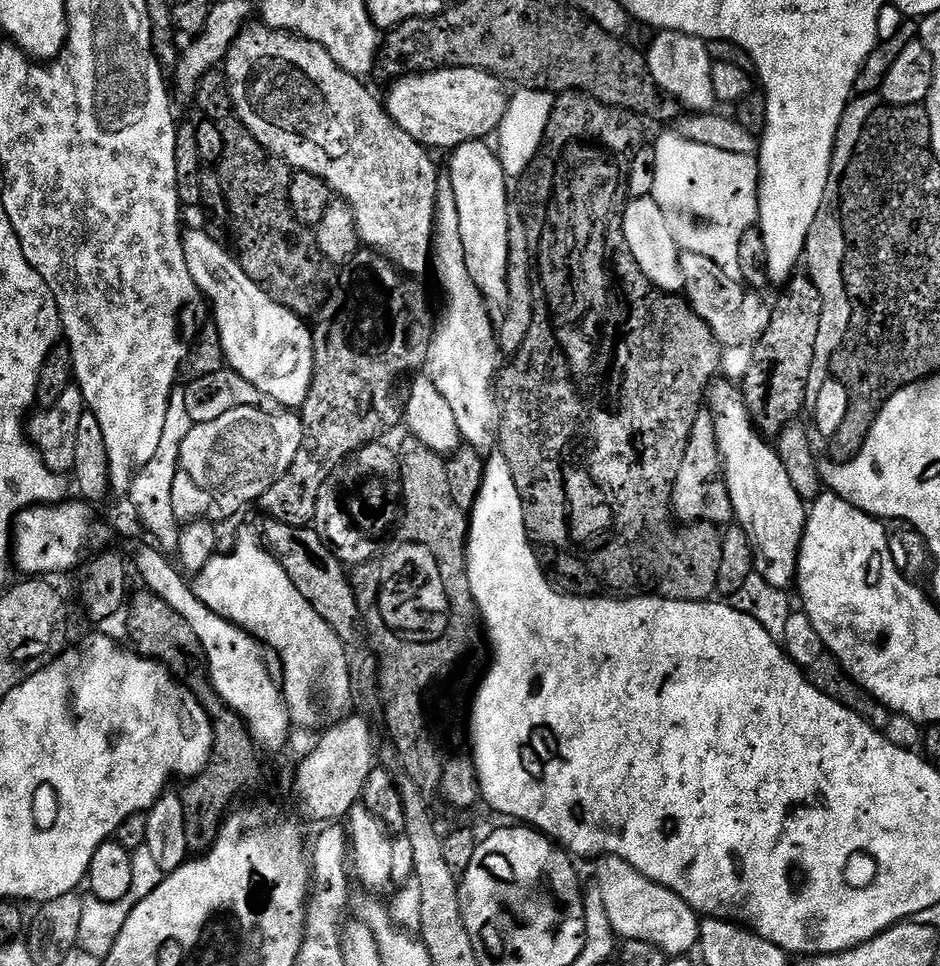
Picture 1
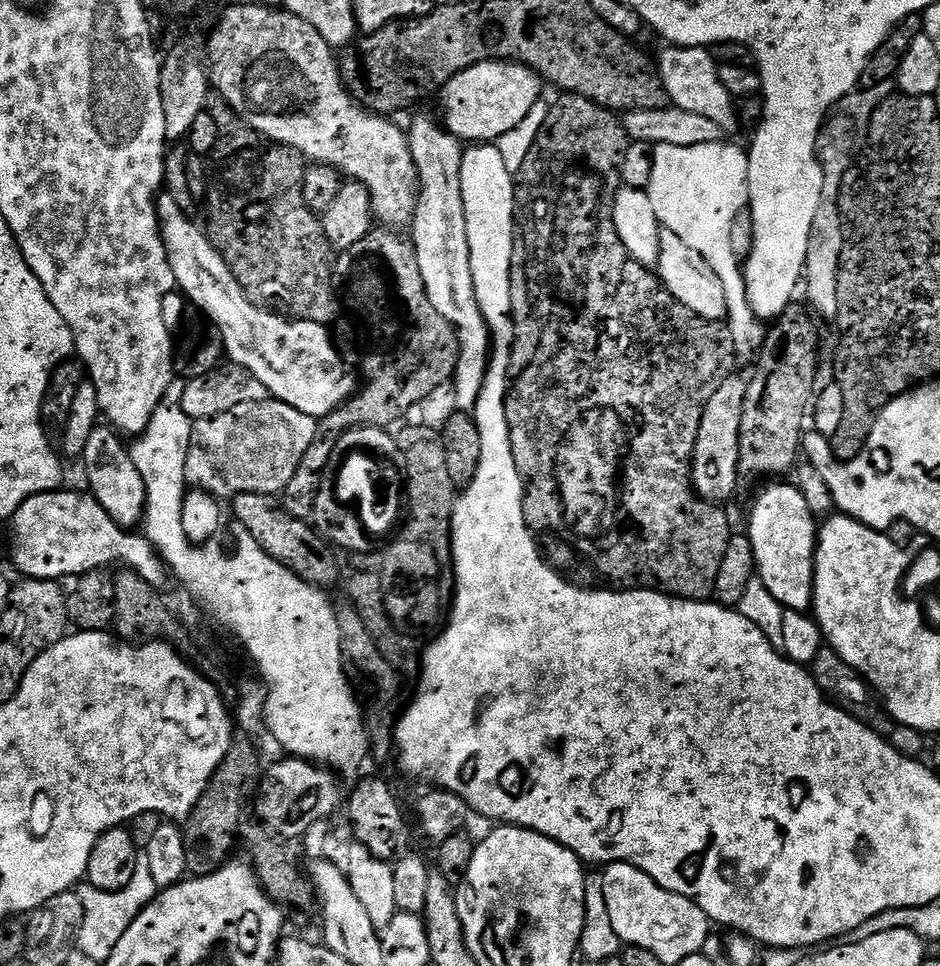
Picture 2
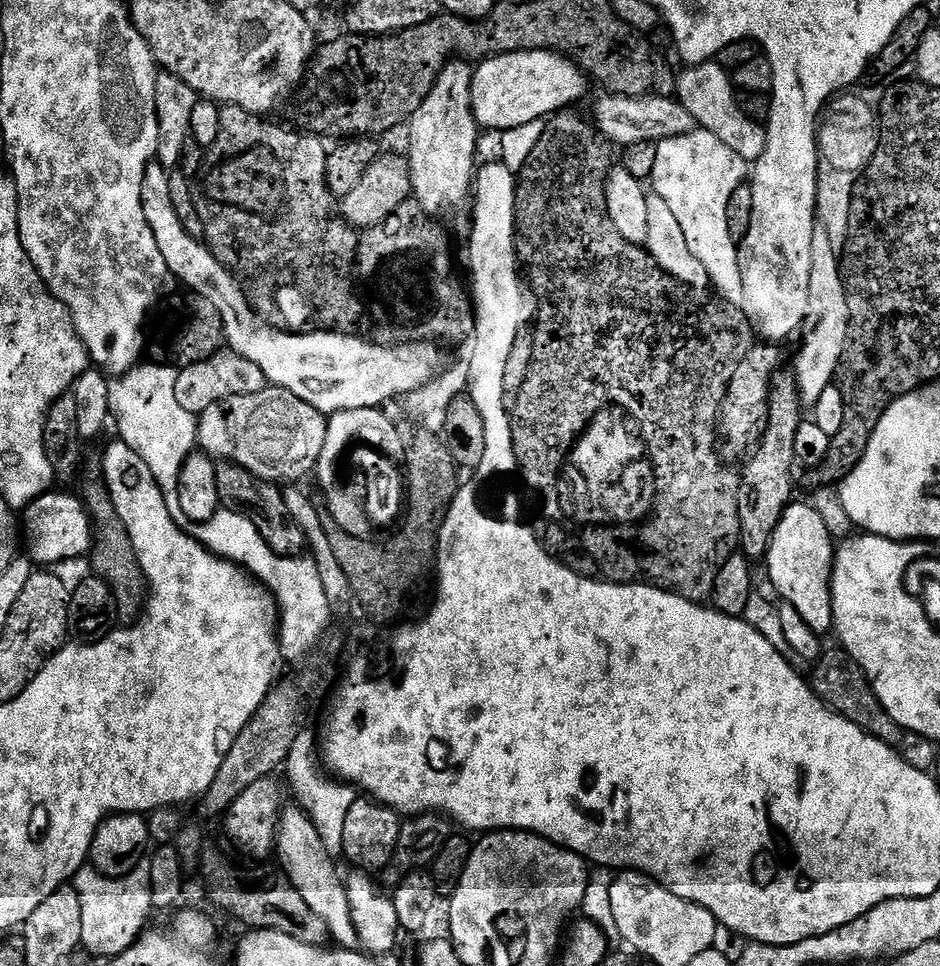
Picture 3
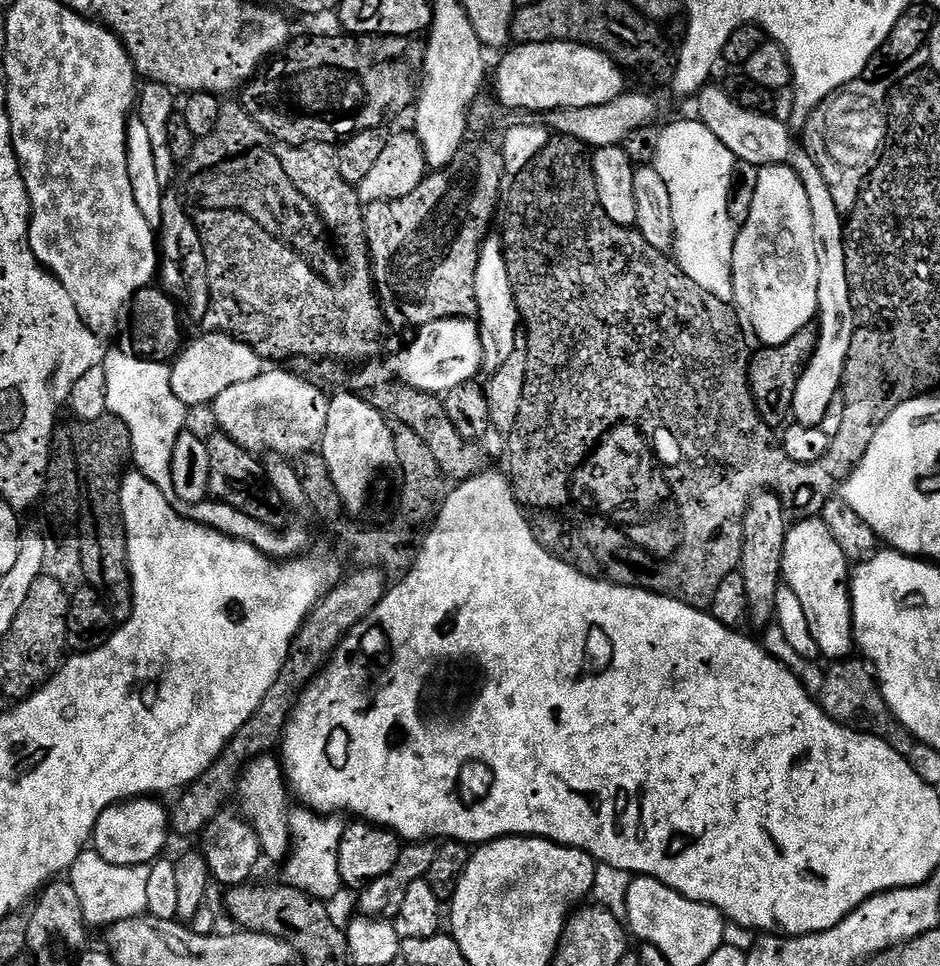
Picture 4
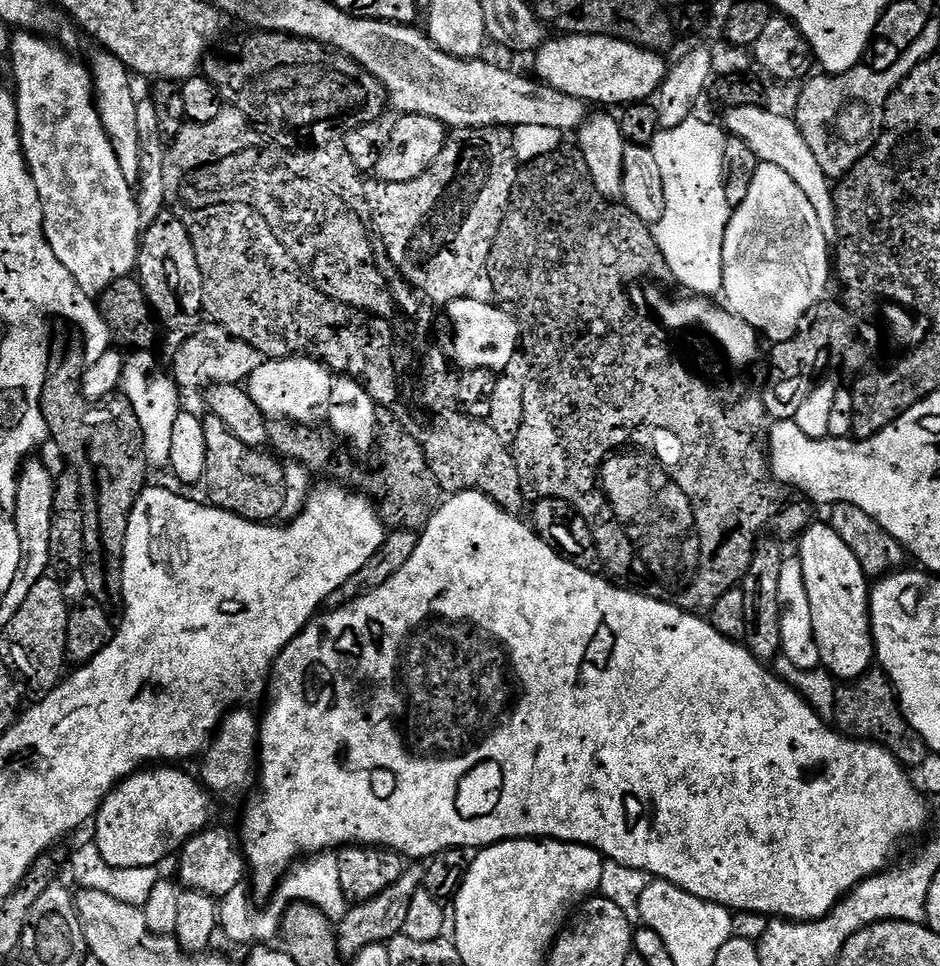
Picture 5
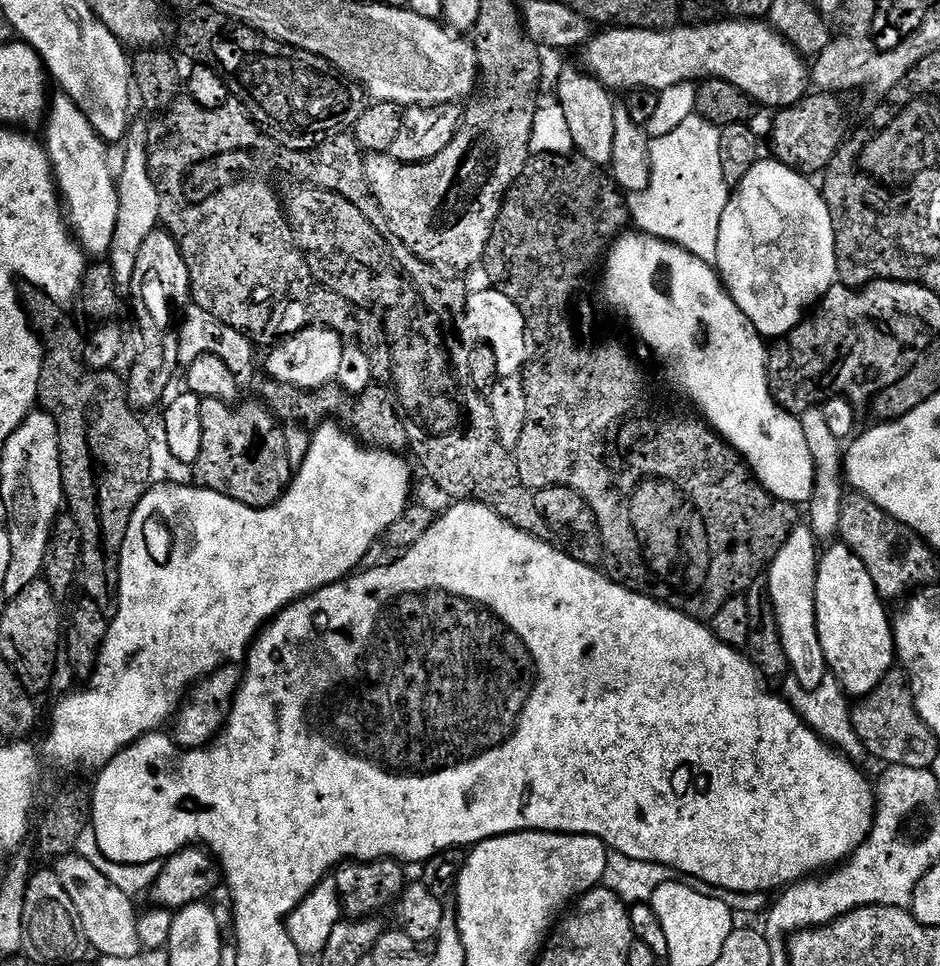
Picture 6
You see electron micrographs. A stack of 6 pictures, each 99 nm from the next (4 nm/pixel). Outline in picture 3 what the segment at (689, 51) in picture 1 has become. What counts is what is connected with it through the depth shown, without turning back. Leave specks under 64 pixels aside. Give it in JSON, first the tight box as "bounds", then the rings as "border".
{"bounds":[675,62,768,162],"border":[[[709,62],[694,64],[683,70],[685,72],[679,73],[676,82],[675,95],[680,104],[686,106],[690,114],[694,114],[697,125],[714,134],[726,146],[730,146],[730,150],[734,150],[734,154],[738,154],[743,160],[749,162],[759,160],[764,153],[768,134],[757,121],[744,113],[741,101],[734,91],[729,69],[723,68],[719,62]]]}

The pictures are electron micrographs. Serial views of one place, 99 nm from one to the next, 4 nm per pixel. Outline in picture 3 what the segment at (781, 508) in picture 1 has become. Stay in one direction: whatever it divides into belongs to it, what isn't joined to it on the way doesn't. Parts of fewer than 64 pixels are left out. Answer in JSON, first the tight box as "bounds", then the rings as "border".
{"bounds":[766,502,835,638],"border":[[[793,502],[789,504],[786,511],[780,515],[776,529],[772,531],[772,541],[766,557],[768,580],[772,583],[773,590],[781,596],[779,599],[783,603],[789,604],[794,610],[798,610],[802,622],[806,622],[806,626],[810,626],[810,630],[814,630],[816,635],[821,638],[827,637],[827,632],[829,635],[833,631],[832,564],[835,560],[834,537],[830,534],[830,530],[826,530],[826,522],[822,522],[822,514],[818,514],[818,510],[811,503]]]}

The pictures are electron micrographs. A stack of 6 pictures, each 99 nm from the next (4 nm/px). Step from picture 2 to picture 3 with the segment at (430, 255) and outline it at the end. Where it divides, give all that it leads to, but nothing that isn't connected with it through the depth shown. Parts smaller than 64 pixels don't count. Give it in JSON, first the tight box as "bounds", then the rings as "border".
{"bounds":[406,58,478,218],"border":[[[459,58],[453,59],[449,65],[438,74],[438,82],[434,82],[434,90],[426,96],[426,102],[418,106],[411,120],[406,125],[408,131],[408,152],[406,159],[412,174],[412,196],[420,203],[419,211],[429,218],[438,218],[443,212],[456,208],[464,199],[469,199],[474,188],[474,173],[476,164],[476,132],[478,125],[472,113],[472,73],[471,63]]]}

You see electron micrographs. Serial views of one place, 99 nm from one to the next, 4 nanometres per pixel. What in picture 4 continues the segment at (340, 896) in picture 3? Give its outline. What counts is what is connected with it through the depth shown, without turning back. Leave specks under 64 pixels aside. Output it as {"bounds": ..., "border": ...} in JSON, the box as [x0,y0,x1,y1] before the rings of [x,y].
{"bounds":[238,754,294,861],"border":[[[272,754],[256,756],[240,773],[238,785],[240,805],[238,808],[258,834],[261,853],[267,859],[269,856],[272,860],[282,859],[281,861],[283,861],[293,847],[294,831],[292,832],[292,824],[288,821],[290,789],[284,774],[284,766],[277,757],[276,760],[274,757],[275,755]]]}

